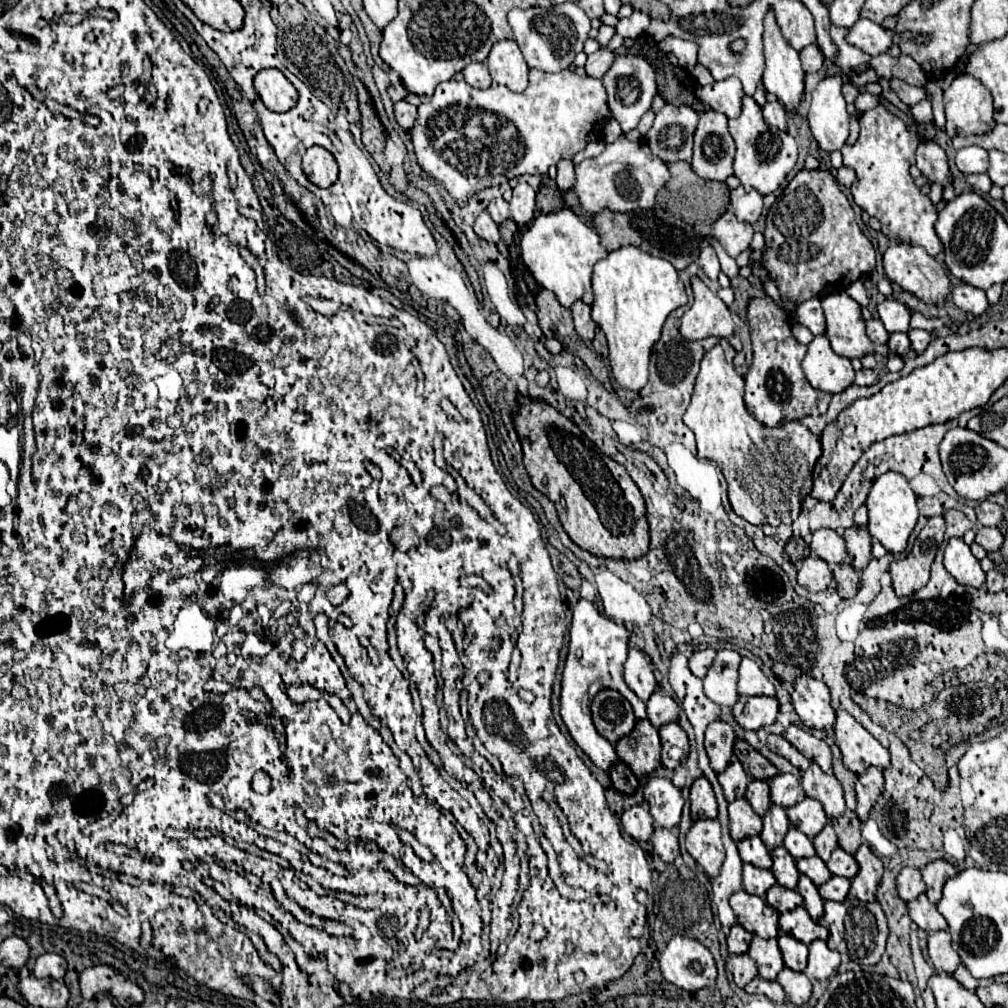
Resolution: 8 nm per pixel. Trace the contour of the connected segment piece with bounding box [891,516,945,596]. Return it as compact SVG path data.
M931 516L921 534L917 536L913 550L905 556L905 560L897 560L891 564L893 588L899 596L909 596L927 584L933 558L943 542L943 534L945 518Z

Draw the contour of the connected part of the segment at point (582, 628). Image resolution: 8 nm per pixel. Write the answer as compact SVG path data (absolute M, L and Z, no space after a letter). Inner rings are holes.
M581 598L573 608L573 624L571 624L569 636L571 636L569 654L565 660L565 670L563 670L563 680L561 680L561 718L569 734L577 742L577 746L591 758L595 766L607 772L617 762L617 752L615 748L611 748L611 742L603 738L593 726L591 702L597 696L597 692L603 688L621 692L631 702L635 714L639 714L639 720L647 718L645 702L641 702L623 680L623 664L629 654L631 632L625 626L615 624L611 618L599 614L593 602L587 602Z

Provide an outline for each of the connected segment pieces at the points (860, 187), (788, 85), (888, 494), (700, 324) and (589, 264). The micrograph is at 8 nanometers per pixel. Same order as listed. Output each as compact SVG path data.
M877 106L861 114L859 140L853 146L843 146L841 154L843 164L853 168L859 178L857 184L851 188L855 202L869 216L879 218L881 232L889 240L923 246L929 256L937 256L943 246L935 234L935 206L929 202L927 196L919 192L909 174L909 166L915 164L915 150L917 138L913 136L913 132L907 130L905 122L883 106Z
M773 10L765 16L765 72L763 84L765 90L775 94L785 110L797 112L803 90L805 90L805 72L801 68L799 52L793 50L785 38L781 38L781 30L773 16Z
M885 472L879 476L869 492L867 498L867 510L869 510L869 532L875 540L879 540L891 554L901 554L907 548L909 534L913 532L919 508L917 508L917 496L911 488L911 482L899 474L899 472Z
M697 276L691 278L691 286L695 292L695 302L681 316L681 334L687 340L703 340L709 336L729 340L734 335L729 308Z
M561 208L557 212L537 216L521 238L521 258L531 270L533 278L543 288L551 290L565 308L569 308L575 300L593 304L591 272L595 262L603 260L605 256L607 250L601 246L597 232L591 230L569 208Z

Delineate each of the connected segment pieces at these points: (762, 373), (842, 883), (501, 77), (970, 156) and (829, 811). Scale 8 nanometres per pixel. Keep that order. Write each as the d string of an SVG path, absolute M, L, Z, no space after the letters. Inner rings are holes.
M769 296L751 298L747 322L753 342L753 364L745 376L745 406L749 414L753 414L755 420L769 428L791 420L801 420L809 414L825 414L831 394L817 390L807 382L801 370L807 346L793 338L789 312L785 312L779 302Z
M833 876L829 882L819 886L819 894L823 900L833 900L833 902L843 902L847 898L847 892L851 888L851 880L847 878L837 878Z
M501 40L493 44L487 58L487 68L493 82L503 84L513 92L521 92L527 88L529 66L521 58L521 50L513 40Z
M967 146L957 152L955 164L963 174L981 174L989 168L989 156L981 146Z
M815 762L801 778L801 786L807 796L819 800L829 818L839 818L845 812L845 798L839 780L833 774L825 774Z

